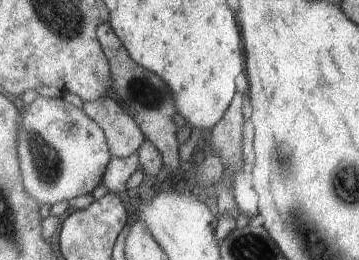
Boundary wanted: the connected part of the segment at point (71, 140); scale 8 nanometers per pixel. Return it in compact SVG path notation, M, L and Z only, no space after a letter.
M37 95L32 103L24 104L19 113L17 150L24 180L22 184L39 206L49 205L50 208L56 203L86 195L101 183L105 166L112 156L102 129L81 108L65 102L61 97L57 99Z

